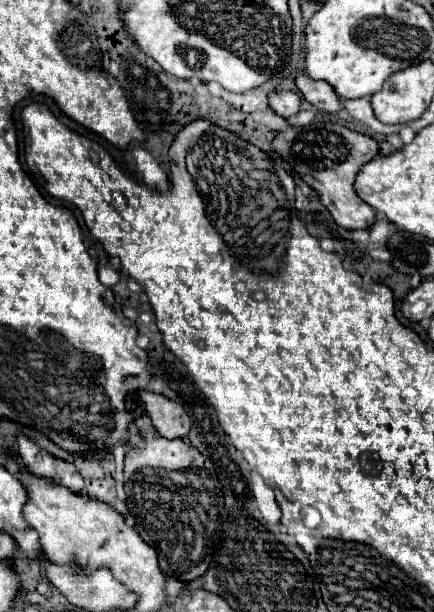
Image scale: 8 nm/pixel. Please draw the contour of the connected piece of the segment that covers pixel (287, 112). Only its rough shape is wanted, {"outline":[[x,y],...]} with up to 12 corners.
{"outline":[[284,90],[272,94],[270,108],[282,118],[300,112],[300,96]]}

